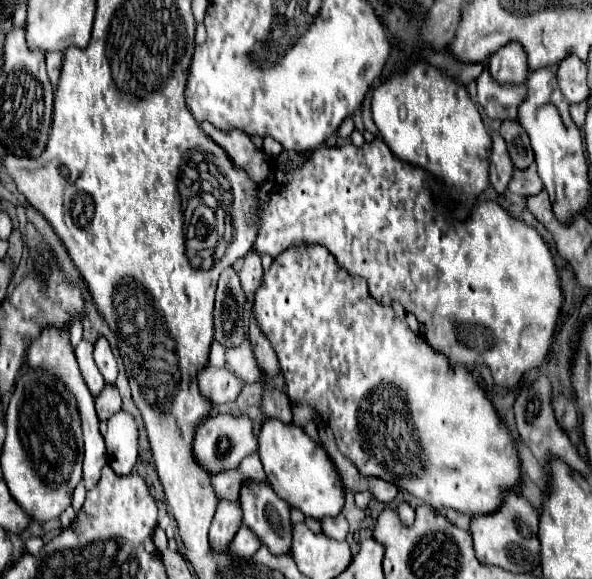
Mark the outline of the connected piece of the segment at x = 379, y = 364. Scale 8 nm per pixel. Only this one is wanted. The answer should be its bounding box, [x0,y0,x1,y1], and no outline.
[253,246,521,514]

